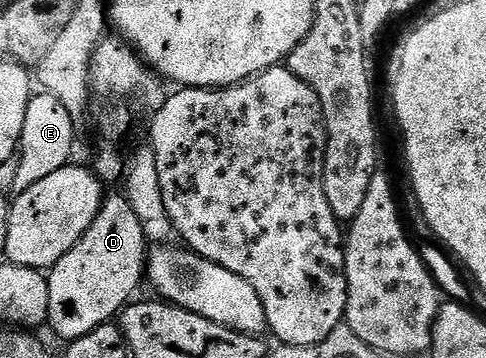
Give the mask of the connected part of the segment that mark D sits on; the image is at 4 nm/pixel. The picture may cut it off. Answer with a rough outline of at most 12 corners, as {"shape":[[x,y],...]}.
{"shape":[[125,194],[48,273],[65,342],[110,323],[147,272]]}

